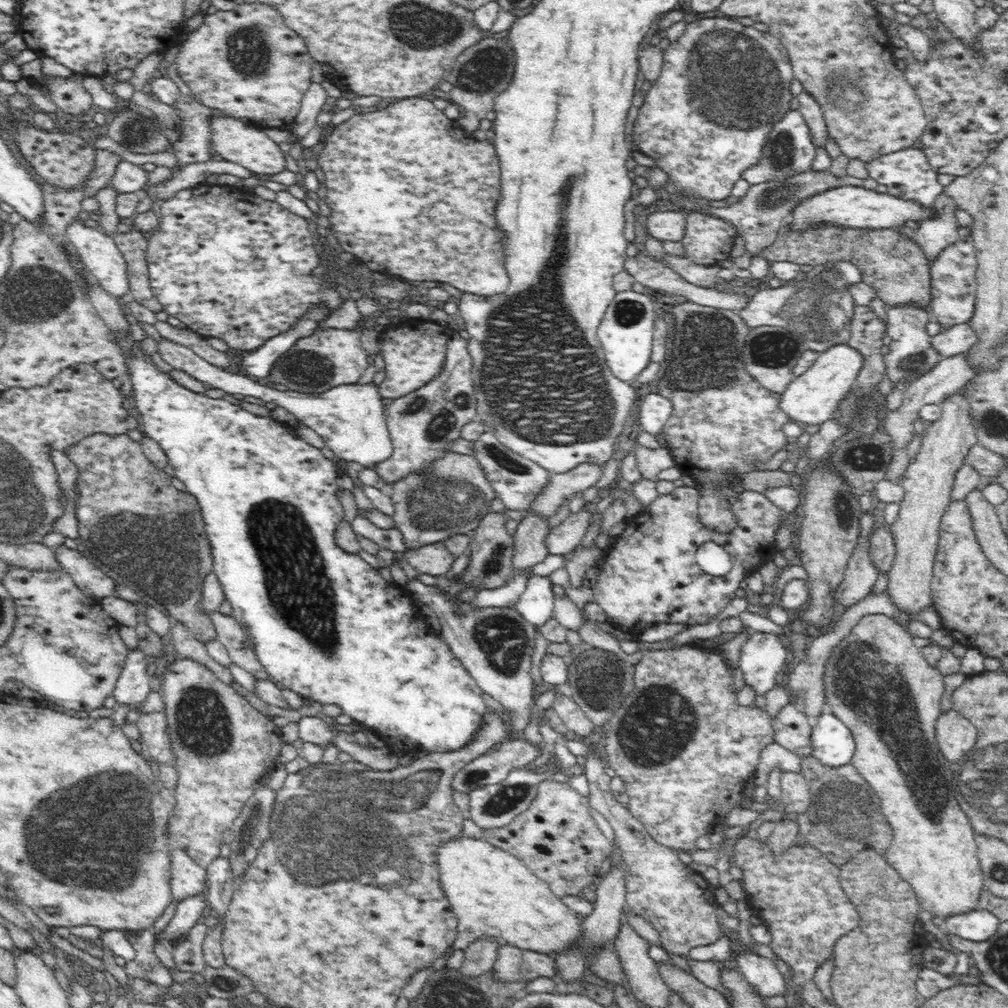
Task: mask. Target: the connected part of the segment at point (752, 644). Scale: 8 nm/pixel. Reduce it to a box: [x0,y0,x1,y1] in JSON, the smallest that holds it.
[739,631,789,695]

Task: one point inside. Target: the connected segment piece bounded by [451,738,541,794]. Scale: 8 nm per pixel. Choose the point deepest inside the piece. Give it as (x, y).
(493, 767)

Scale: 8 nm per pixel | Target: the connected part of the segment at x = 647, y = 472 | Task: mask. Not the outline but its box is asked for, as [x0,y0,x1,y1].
[631,443,676,482]

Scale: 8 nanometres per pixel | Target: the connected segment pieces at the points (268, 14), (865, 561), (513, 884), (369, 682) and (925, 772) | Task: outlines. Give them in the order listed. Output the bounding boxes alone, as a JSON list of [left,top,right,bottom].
[[175,3,314,129],[834,512,879,608],[436,836,583,955],[113,332,488,753],[824,613,985,920]]

